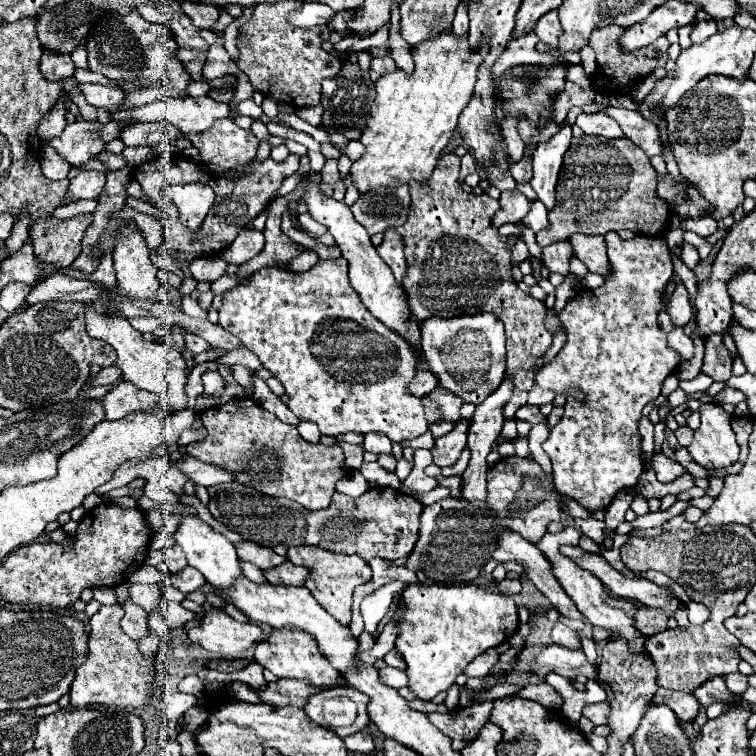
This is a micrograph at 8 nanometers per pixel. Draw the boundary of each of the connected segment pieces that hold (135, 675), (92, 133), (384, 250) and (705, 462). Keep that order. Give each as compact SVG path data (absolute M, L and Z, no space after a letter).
M120 604L102 606L92 618L90 618L90 640L88 640L88 658L86 662L76 670L76 678L70 686L70 704L76 708L86 706L118 706L118 708L144 708L152 696L154 696L154 684L158 682L156 672L156 656L144 656L138 650L138 642L128 638L122 628L120 620L124 616L124 608Z
M76 120L72 124L66 124L62 134L54 136L54 140L48 140L46 144L52 146L64 160L70 160L72 166L80 166L102 152L104 144L118 138L124 126L124 122L114 120L110 120L108 124L100 124L98 120Z
M386 230L384 242L378 246L380 258L390 266L396 280L402 280L406 276L406 260L404 260L404 244L400 236L394 230Z
M702 404L700 416L702 424L688 448L692 458L704 468L728 468L736 464L740 448L730 428L730 416L720 404Z

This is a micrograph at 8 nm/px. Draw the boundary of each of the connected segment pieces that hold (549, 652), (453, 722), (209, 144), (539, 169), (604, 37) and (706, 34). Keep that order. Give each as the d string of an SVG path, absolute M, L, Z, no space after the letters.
M552 644L546 650L542 650L532 664L532 674L538 676L540 680L546 678L546 674L556 672L564 678L576 678L576 676L586 676L588 680L596 680L598 676L598 664L590 662L586 658L586 654L580 652L572 652L564 646Z
M478 702L470 708L464 708L460 712L446 712L446 714L432 714L432 724L438 726L442 734L446 734L452 740L454 750L466 748L474 736L478 736L478 728L488 720L492 710L492 702Z
M218 118L208 130L190 134L188 140L200 152L202 162L224 170L252 162L260 144L252 130L242 130L232 118Z
M562 126L560 132L556 136L552 136L550 142L540 144L534 152L532 164L534 164L534 174L530 180L530 186L536 192L536 198L540 202L544 202L544 206L548 208L548 212L554 208L556 204L556 182L558 182L558 172L560 172L560 164L562 164L562 156L568 150L572 140L572 130L570 126Z
M611 24L606 28L600 28L600 30L594 30L594 34L590 36L590 46L594 48L596 52L596 62L598 62L598 68L600 72L594 74L594 86L598 92L602 94L622 94L622 92L628 92L630 88L624 88L624 86L630 86L630 82L634 80L642 80L646 76L650 76L654 72L654 68L658 66L664 66L666 60L668 60L668 38L662 36L658 38L654 44L646 46L646 48L638 48L638 52L622 52L622 48L618 48L618 36L622 36L626 28L624 26L618 26Z
M708 20L708 22L696 22L690 38L694 44L702 44L706 38L710 38L712 34L716 34L718 28L716 28L716 22L714 20Z

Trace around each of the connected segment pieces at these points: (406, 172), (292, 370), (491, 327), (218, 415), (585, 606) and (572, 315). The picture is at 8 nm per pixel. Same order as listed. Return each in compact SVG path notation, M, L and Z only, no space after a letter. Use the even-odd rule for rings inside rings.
M450 30L438 34L434 40L422 42L414 52L412 58L416 62L416 70L412 76L406 76L400 68L394 72L384 74L376 82L376 100L370 108L370 120L366 122L366 128L362 136L358 138L366 152L352 164L352 180L360 194L366 194L378 186L392 186L392 184L426 184L432 176L432 170L436 166L436 160L440 158L442 148L450 142L452 132L458 126L458 116L466 108L466 104L472 98L474 84L476 84L476 72L486 56L486 48L478 52L470 52L468 38L456 38Z
M342 256L332 260L318 258L308 272L300 274L264 266L252 274L248 284L236 286L222 296L218 316L220 326L252 350L262 366L282 382L288 396L288 408L298 420L318 424L320 434L382 432L392 442L404 442L422 436L428 430L422 400L406 394L406 386L416 374L418 354L406 340L396 332L390 332L390 328L366 310L348 282L348 262Z
M480 312L478 322L468 324L468 316L462 318L430 318L422 322L422 354L430 364L432 374L438 378L440 386L454 392L464 402L480 404L502 384L504 376L504 324L488 314ZM490 318L490 320L488 320Z
M238 398L224 406L210 408L202 414L202 422L208 436L202 442L188 444L188 456L222 466L230 470L238 482L248 486L258 484L264 494L290 498L308 510L326 508L336 492L336 482L348 472L340 444L324 446L320 442L306 442L294 426L280 422L252 398Z
M566 526L562 532L556 532L556 534L546 532L546 536L542 536L542 540L540 540L538 550L542 554L546 554L546 560L550 560L554 578L560 582L560 586L566 590L566 594L574 600L576 608L590 620L590 624L596 624L596 626L602 626L602 628L610 628L610 630L618 630L620 632L618 638L626 638L628 646L632 650L644 652L646 650L646 642L644 642L642 634L632 626L632 616L638 610L638 606L630 604L628 600L612 598L610 594L604 594L602 582L594 574L586 572L584 568L578 568L578 564L572 564L572 560L568 556L562 556L562 552L558 552L558 548L562 548L562 544L578 546L578 542L580 542L580 532L576 528Z
M608 232L608 258L612 272L606 276L606 284L598 290L580 288L576 296L560 312L560 322L568 330L568 340L562 350L536 372L536 384L544 390L562 394L566 388L576 386L586 392L586 402L568 398L564 406L562 420L550 430L544 450L552 460L552 476L560 494L576 500L590 512L608 508L616 492L624 488L634 488L640 474L644 472L644 460L640 454L642 436L638 432L638 422L642 410L648 402L656 400L662 390L666 376L674 374L680 364L680 356L668 346L666 334L658 326L658 312L666 308L664 286L674 274L670 260L670 248L664 240L634 236L622 240L616 232Z

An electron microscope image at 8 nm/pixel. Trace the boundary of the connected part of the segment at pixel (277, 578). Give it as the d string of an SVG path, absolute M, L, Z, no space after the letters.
M290 560L274 566L274 568L268 568L268 570L262 570L264 578L270 582L270 584L284 584L284 586L304 586L304 580L306 576L310 574L306 568L302 566L294 566L290 564Z

